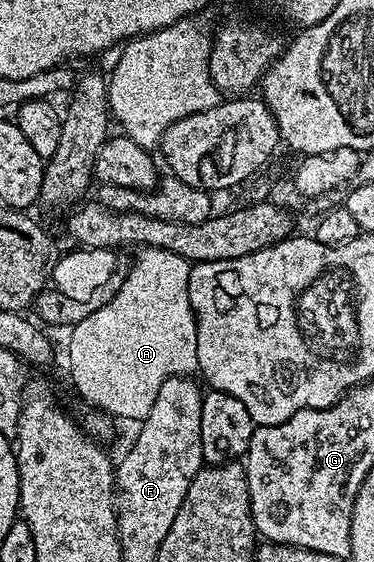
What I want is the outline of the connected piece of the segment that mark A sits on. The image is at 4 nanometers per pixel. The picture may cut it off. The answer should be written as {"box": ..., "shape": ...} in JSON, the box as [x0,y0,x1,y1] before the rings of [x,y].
{"box":[68,246,197,420],"shape":[[[146,246],[136,251],[119,292],[103,308],[91,312],[68,331],[69,374],[90,407],[112,414],[114,419],[143,420],[169,378],[189,376],[197,370],[197,318],[189,299],[191,263],[170,250]]]}

